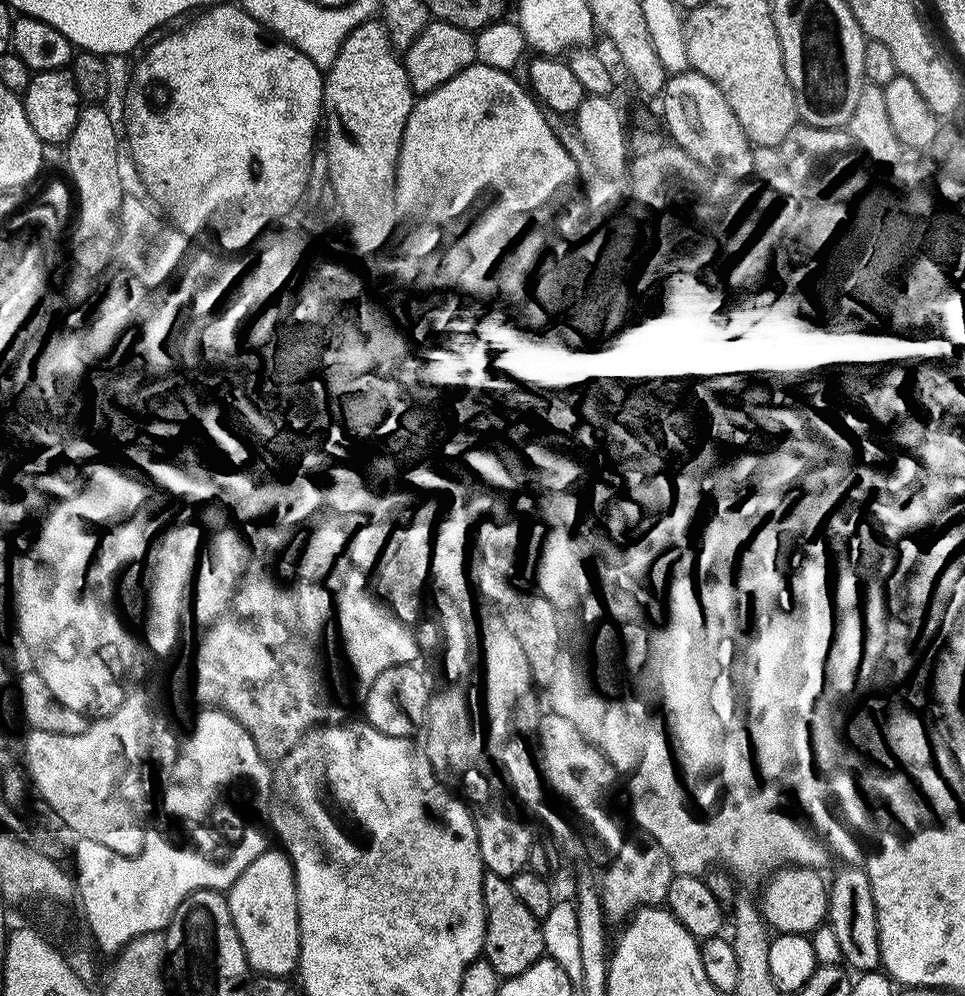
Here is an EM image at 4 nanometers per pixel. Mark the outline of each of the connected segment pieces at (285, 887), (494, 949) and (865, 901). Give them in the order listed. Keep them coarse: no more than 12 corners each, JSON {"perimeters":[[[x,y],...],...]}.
{"perimeters":[[[269,846],[227,889],[253,973],[300,963],[290,858]],[[487,871],[483,957],[501,978],[543,957],[542,927]],[[844,866],[828,884],[827,923],[857,973],[881,967],[870,878]]]}

